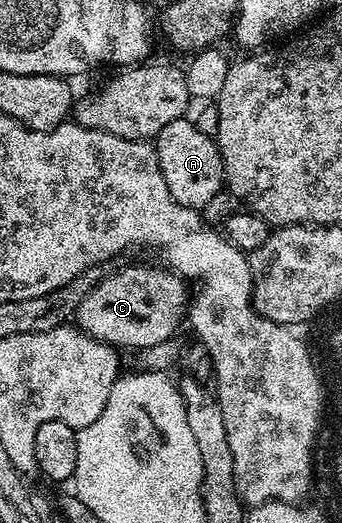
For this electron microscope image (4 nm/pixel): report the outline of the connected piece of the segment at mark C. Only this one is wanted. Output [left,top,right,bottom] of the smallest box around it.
[75,266,191,351]

